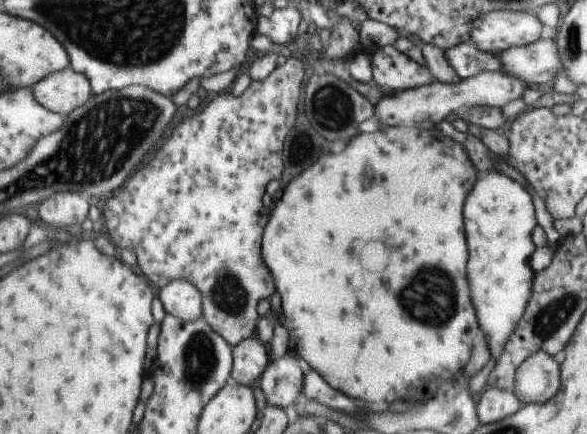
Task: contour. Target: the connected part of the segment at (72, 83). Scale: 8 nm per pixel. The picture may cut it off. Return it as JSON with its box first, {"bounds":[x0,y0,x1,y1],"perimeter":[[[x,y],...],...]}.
{"bounds":[34,67,94,117],"perimeter":[[[72,67],[39,81],[34,87],[34,93],[44,107],[65,117],[88,103],[94,94],[88,76]]]}

